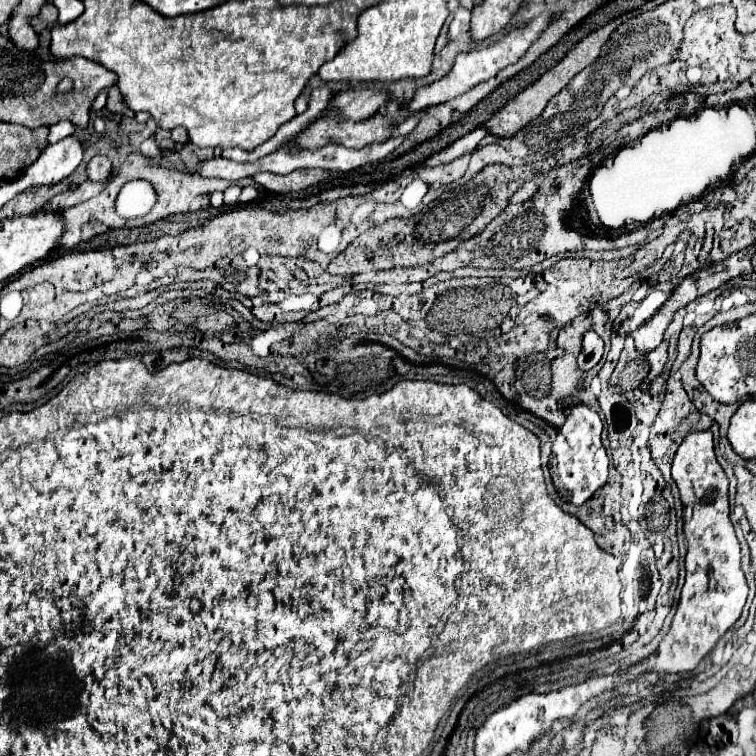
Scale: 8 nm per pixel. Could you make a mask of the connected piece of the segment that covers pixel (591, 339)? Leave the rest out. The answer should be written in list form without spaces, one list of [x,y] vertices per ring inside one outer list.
[[[588,330],[584,334],[584,340],[582,340],[582,350],[580,350],[580,356],[578,356],[578,368],[590,370],[592,366],[596,366],[600,362],[602,352],[604,352],[602,338],[596,332]]]

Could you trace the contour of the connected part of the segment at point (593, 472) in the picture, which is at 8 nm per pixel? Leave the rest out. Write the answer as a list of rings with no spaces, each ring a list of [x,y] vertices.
[[[580,404],[580,406],[572,408],[572,412],[568,414],[564,426],[558,430],[558,436],[552,444],[548,470],[552,476],[554,488],[564,500],[568,500],[576,506],[584,504],[598,488],[602,488],[606,484],[608,454],[606,454],[604,444],[600,442],[600,434],[602,434],[600,416],[592,408]]]

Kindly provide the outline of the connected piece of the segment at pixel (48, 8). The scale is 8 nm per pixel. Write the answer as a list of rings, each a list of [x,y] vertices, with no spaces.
[[[44,4],[44,8],[40,10],[40,16],[32,20],[32,26],[36,32],[42,32],[44,28],[52,26],[58,22],[58,10],[54,4]]]

